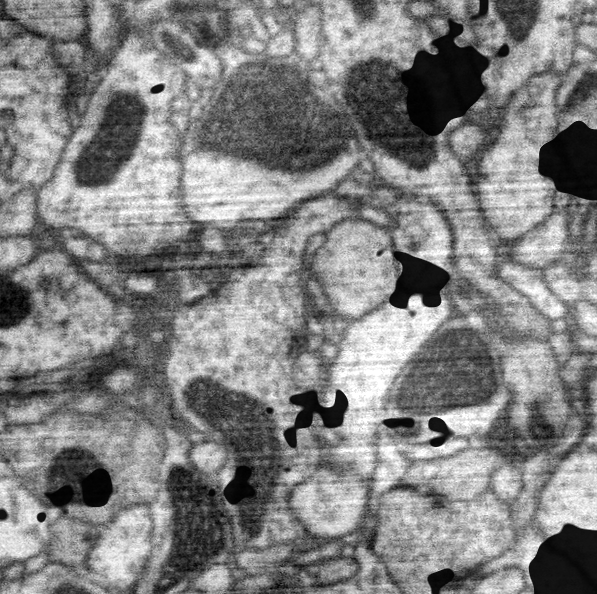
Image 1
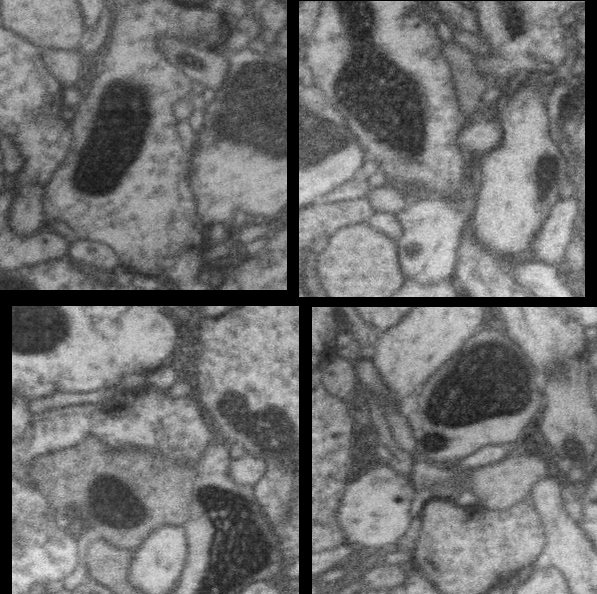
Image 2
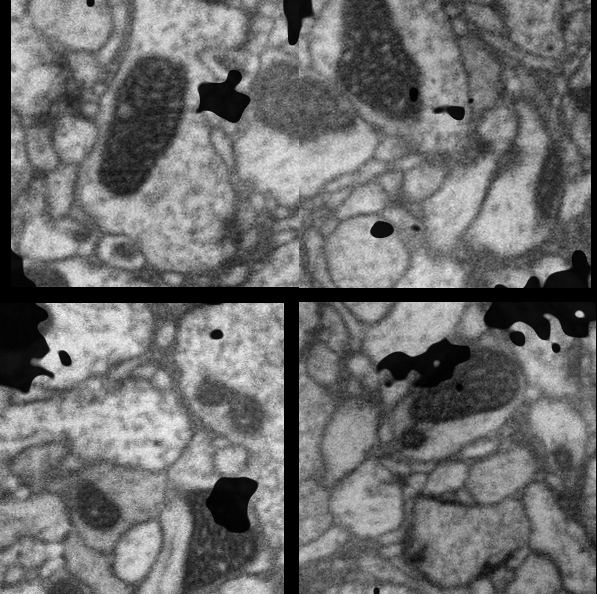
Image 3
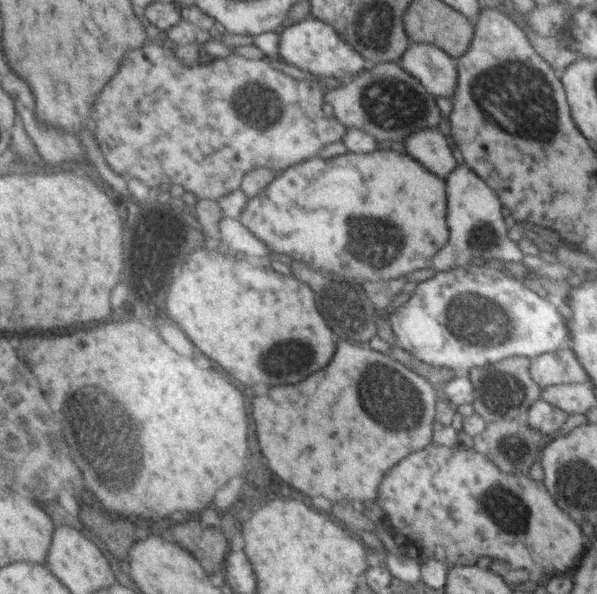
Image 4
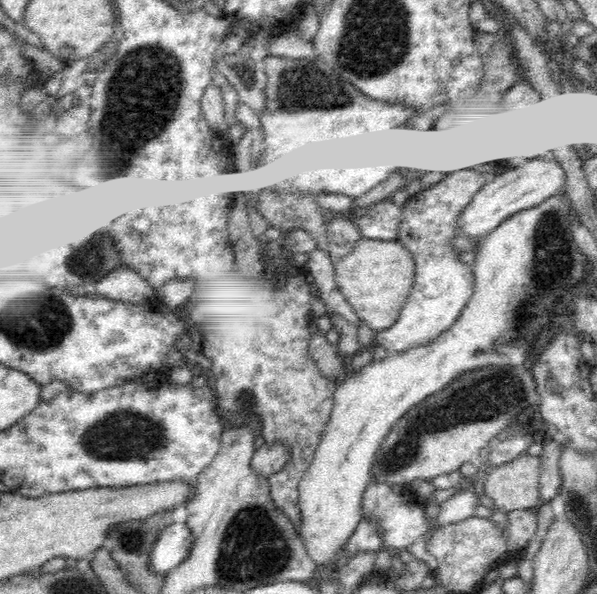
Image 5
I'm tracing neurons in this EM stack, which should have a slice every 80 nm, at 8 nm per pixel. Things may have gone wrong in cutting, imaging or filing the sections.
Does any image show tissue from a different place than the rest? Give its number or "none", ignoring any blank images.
4

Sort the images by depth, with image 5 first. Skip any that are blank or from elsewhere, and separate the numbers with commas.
5, 3, 2, 1

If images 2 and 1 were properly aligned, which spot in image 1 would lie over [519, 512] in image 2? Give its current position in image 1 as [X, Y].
[485, 503]

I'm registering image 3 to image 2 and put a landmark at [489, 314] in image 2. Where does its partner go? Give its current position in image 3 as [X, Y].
[474, 309]

